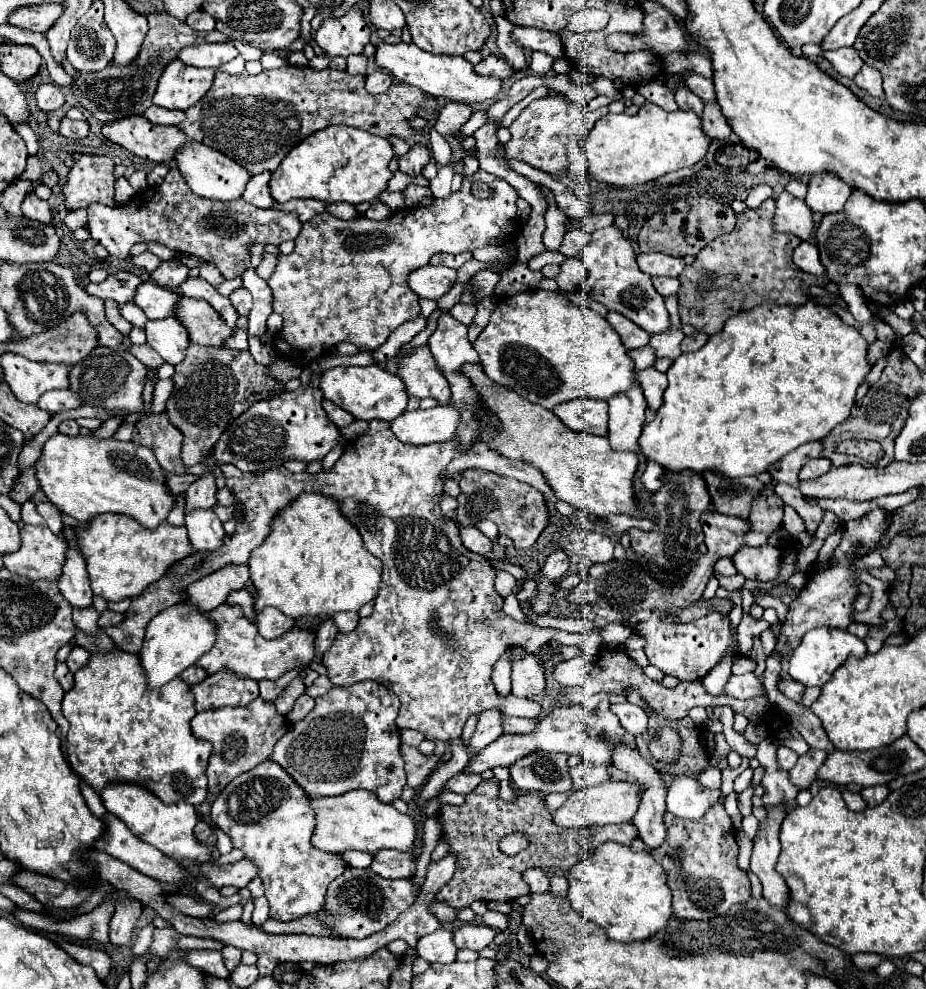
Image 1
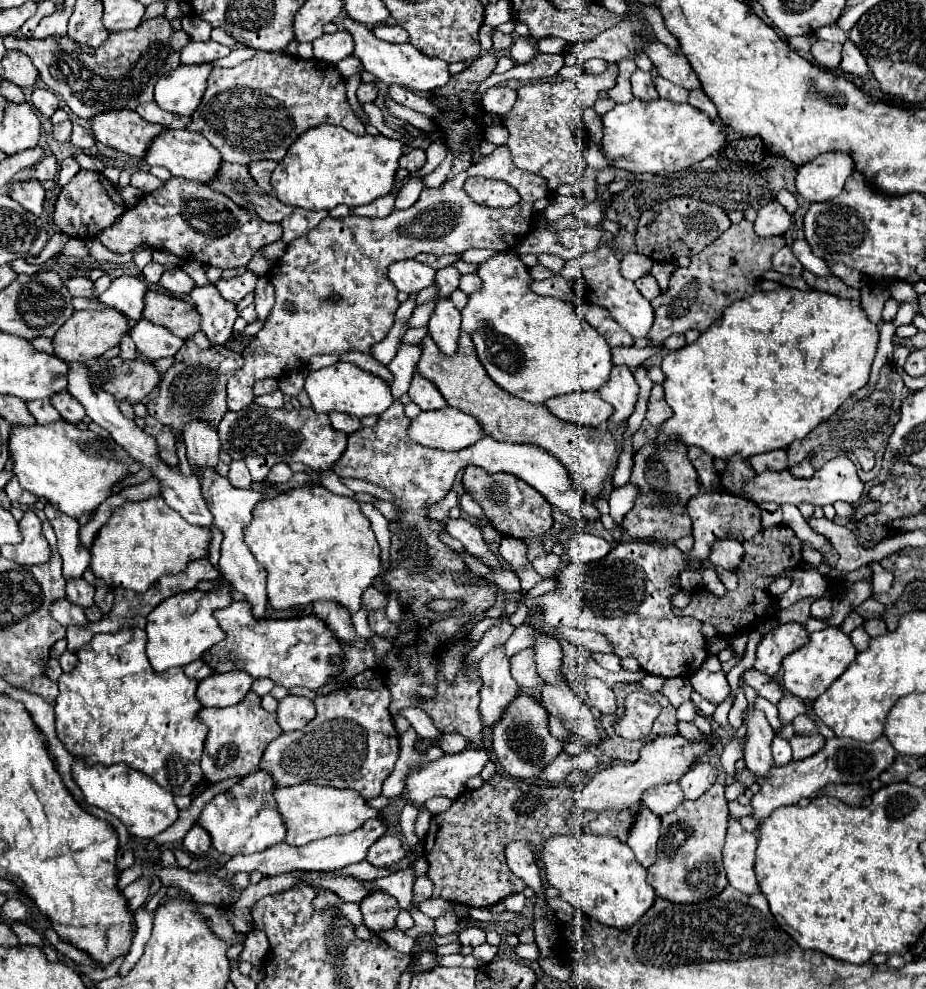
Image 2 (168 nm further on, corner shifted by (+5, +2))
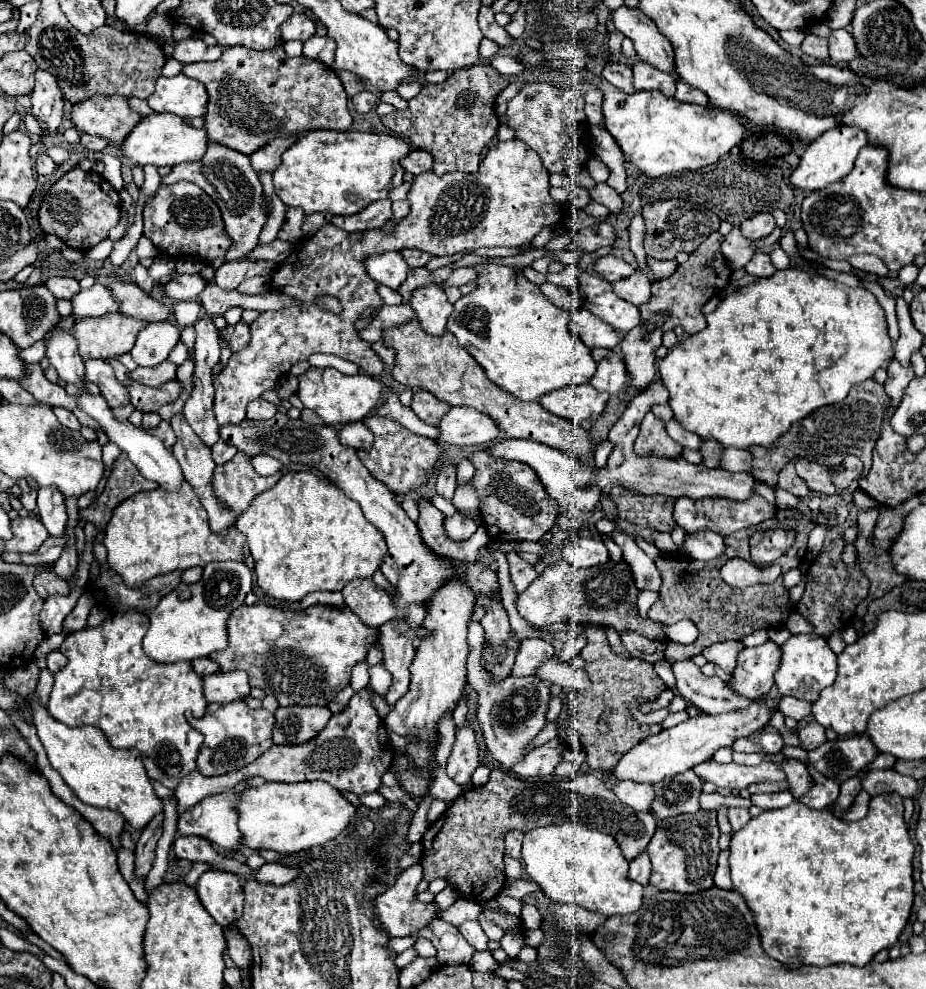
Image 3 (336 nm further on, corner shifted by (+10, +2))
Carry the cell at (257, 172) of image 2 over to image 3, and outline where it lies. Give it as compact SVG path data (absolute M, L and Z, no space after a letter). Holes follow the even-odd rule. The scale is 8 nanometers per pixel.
M281 139L281 143L269 143L269 147L261 147L261 151L251 155L251 167L255 173L271 173L279 167L281 155L293 145L295 139Z

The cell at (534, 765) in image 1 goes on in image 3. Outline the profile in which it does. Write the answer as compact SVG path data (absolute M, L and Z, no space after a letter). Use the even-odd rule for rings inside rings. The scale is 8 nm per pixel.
M469 623L469 657L467 657L467 683L473 687L479 695L479 709L477 719L483 729L485 745L493 759L497 759L503 767L511 769L515 763L519 763L529 751L531 741L537 737L537 733L545 725L547 705L551 699L549 687L541 683L539 677L507 677L501 681L495 681L489 671L485 671L481 663L481 647L483 647L483 627L481 623Z

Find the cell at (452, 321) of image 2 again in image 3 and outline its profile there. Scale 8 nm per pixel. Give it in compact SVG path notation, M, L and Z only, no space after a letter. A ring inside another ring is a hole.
M437 285L421 287L413 293L409 305L415 309L421 327L429 335L443 335L447 329L447 319L453 313L453 305L447 301L447 295Z

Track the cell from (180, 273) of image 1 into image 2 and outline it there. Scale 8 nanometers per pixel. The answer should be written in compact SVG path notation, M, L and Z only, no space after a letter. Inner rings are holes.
M180 267L178 269L172 269L172 271L166 271L158 283L160 287L164 287L170 295L174 297L184 297L184 295L190 295L190 291L196 287L194 279L190 275L186 275Z

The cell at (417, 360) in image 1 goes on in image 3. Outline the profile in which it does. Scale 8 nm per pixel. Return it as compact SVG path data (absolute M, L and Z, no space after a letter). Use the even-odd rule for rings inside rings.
M419 389L419 391L415 391L415 395L413 395L411 409L413 409L413 413L415 413L421 421L425 421L425 423L429 423L429 425L437 425L437 419L441 419L441 415L445 415L451 407L449 407L447 403L439 401L437 397L433 397L429 391Z

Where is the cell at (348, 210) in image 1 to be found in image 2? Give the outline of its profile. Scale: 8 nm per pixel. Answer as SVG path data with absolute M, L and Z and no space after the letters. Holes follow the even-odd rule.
M294 209L292 215L288 215L280 225L284 229L282 241L288 245L290 241L306 235L310 229L314 229L324 217L328 217L326 211L306 211L306 209Z

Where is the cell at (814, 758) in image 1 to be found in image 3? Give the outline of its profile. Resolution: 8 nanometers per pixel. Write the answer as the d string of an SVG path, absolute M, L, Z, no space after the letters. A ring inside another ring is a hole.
M811 723L799 731L799 741L801 741L801 749L805 749L805 751L817 749L819 745L823 745L827 741L825 729L819 723Z

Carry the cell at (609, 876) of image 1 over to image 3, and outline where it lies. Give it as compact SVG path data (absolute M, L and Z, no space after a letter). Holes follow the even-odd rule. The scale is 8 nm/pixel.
M575 823L539 827L525 833L523 861L531 879L551 901L563 901L605 917L635 913L643 903L643 885L629 879L629 863L615 839Z

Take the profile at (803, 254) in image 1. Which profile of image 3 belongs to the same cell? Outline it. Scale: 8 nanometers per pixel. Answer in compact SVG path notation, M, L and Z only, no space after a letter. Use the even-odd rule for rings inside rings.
M755 253L755 257L745 265L745 269L747 273L757 275L757 277L771 277L777 271L767 253Z

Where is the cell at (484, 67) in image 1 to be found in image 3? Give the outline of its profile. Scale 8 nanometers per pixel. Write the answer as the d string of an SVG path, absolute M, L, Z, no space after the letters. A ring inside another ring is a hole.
M489 63L471 65L455 71L443 83L425 83L419 95L409 99L407 109L397 109L381 117L383 125L405 137L415 147L433 155L433 171L437 175L463 171L477 173L481 151L497 133L495 99L507 87L507 81Z

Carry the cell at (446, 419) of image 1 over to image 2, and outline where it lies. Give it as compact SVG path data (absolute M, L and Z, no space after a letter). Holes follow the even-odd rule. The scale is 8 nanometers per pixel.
M450 405L436 411L422 411L410 423L408 435L416 443L444 451L460 451L486 437L478 419Z

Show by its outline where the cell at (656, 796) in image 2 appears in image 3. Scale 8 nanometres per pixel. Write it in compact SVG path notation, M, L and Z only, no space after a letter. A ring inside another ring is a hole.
M629 781L629 783L613 785L611 789L613 789L613 793L615 793L623 803L627 803L629 807L633 807L635 811L641 811L641 813L649 813L649 811L651 811L651 803L653 803L653 799L655 799L655 789L653 789L653 785Z

